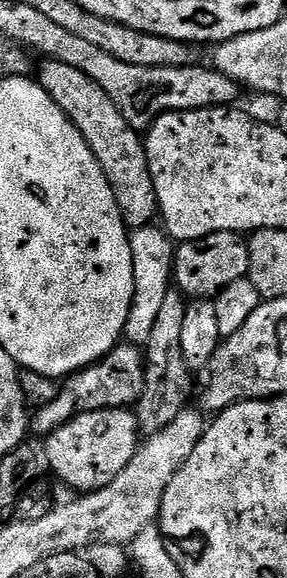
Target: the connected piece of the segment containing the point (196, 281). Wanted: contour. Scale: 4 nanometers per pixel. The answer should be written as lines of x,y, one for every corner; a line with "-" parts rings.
216,232
200,240
181,243
174,252
172,282
190,300
213,300
228,284
236,284
250,273
250,243
243,235

